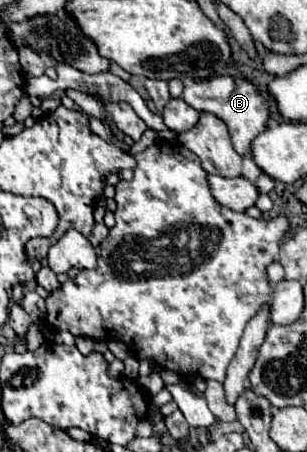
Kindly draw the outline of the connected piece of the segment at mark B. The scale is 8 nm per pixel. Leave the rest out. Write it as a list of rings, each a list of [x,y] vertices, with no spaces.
[[[222,75],[222,77],[212,77],[212,79],[190,83],[184,87],[182,99],[198,111],[208,111],[208,113],[214,113],[220,119],[224,119],[224,123],[230,129],[232,145],[234,145],[236,153],[242,157],[250,155],[254,137],[260,135],[268,127],[270,101],[260,93],[260,89],[250,79],[244,79],[244,77]]]

